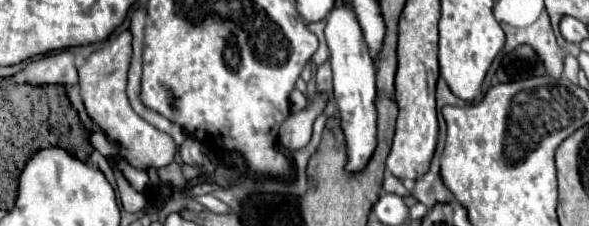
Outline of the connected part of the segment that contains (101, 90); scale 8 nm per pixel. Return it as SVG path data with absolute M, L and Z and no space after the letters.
M125 30L101 50L95 50L79 68L79 86L87 114L105 130L111 140L119 142L123 158L127 158L135 168L147 170L149 166L167 166L175 156L175 142L169 134L153 128L149 122L137 116L129 104L125 88L131 60L131 38L131 32Z

